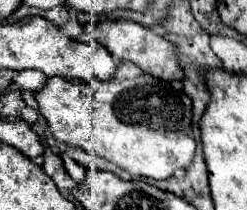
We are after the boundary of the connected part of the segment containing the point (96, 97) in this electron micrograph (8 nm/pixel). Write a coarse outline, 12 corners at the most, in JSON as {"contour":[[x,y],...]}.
{"contour":[[121,63],[109,81],[49,77],[61,143],[167,179],[193,161],[191,101]]}

